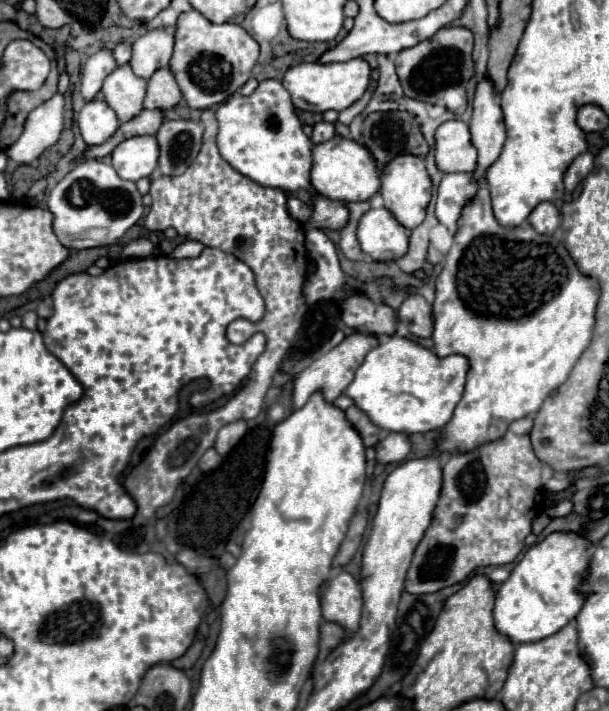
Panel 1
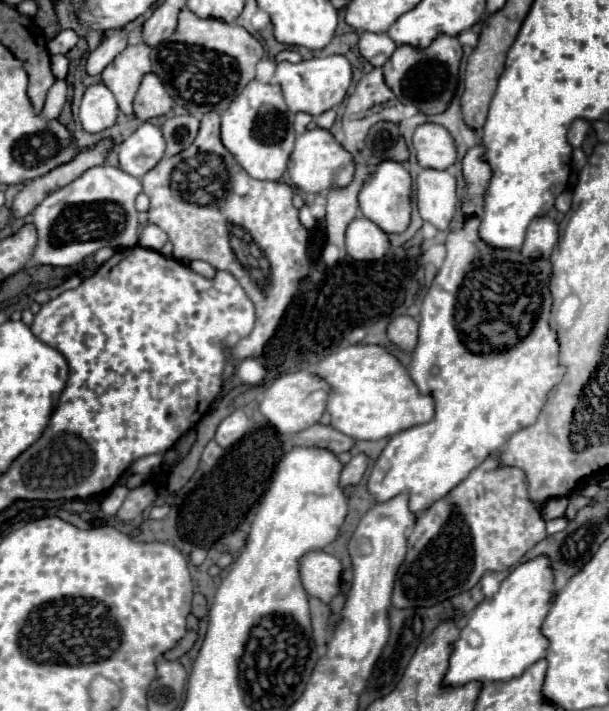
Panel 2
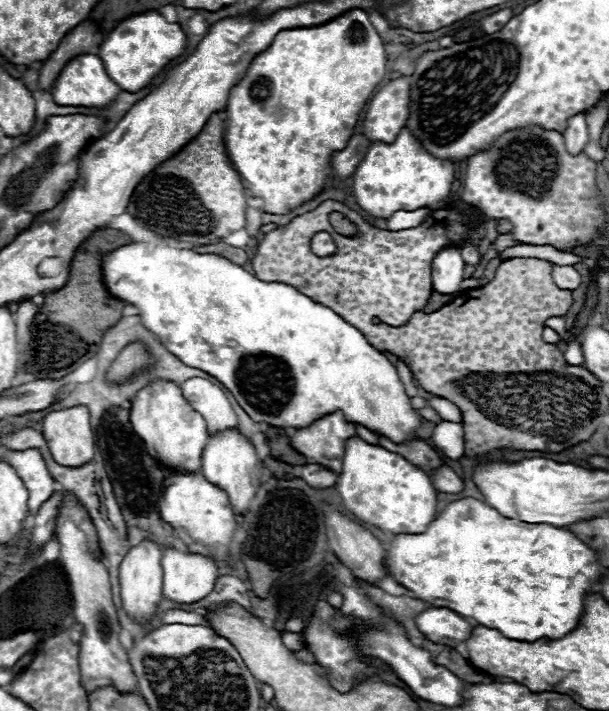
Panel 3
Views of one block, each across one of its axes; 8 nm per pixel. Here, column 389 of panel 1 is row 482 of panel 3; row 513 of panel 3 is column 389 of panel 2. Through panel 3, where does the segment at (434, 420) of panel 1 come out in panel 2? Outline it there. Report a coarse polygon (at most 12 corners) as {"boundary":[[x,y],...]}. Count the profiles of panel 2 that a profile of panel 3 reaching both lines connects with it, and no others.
{"boundary":[[378,344],[318,362],[330,424],[354,440],[434,418],[402,362]]}

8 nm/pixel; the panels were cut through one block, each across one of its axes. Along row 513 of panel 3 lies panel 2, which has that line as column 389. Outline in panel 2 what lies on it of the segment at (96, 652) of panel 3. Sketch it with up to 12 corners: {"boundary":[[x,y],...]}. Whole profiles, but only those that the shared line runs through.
{"boundary":[[438,36],[428,48],[398,46],[384,80],[424,114],[448,108],[462,44]]}

